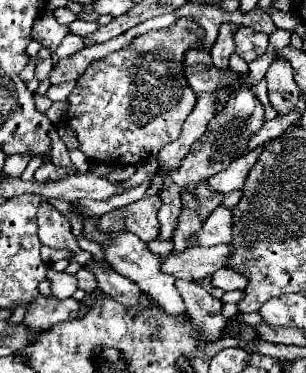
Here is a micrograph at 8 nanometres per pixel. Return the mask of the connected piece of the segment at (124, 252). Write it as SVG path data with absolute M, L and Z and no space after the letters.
M113 232L111 240L101 244L103 248L103 256L109 262L109 266L119 272L121 276L133 280L145 294L149 294L165 312L169 314L183 314L185 312L185 304L183 298L179 296L177 288L175 288L175 278L169 274L161 272L161 256L155 256L153 252L149 252L149 248L145 246L143 240L139 240L135 234L131 232Z

